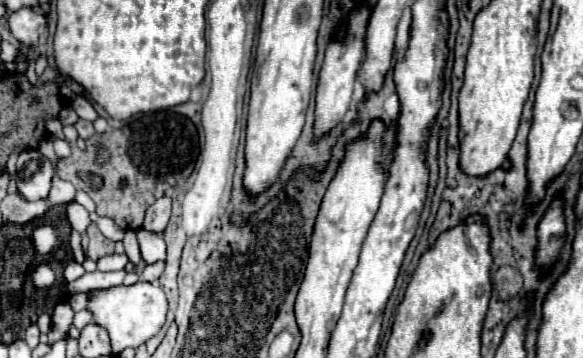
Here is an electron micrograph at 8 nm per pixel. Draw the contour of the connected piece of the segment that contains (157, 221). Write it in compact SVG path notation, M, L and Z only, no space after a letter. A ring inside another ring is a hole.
M164 195L164 197L156 199L156 203L146 211L146 221L144 221L142 229L162 233L166 229L166 225L168 225L168 219L170 219L170 207L172 207L170 197Z

